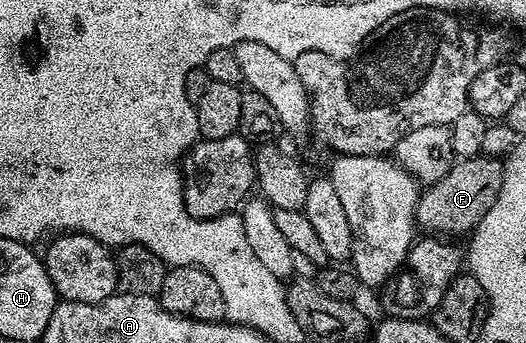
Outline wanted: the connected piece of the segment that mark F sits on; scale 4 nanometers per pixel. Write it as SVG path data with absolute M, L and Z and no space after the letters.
M481 156L457 161L433 186L427 187L416 202L416 225L428 236L452 236L475 230L476 225L490 212L504 179L504 162Z

